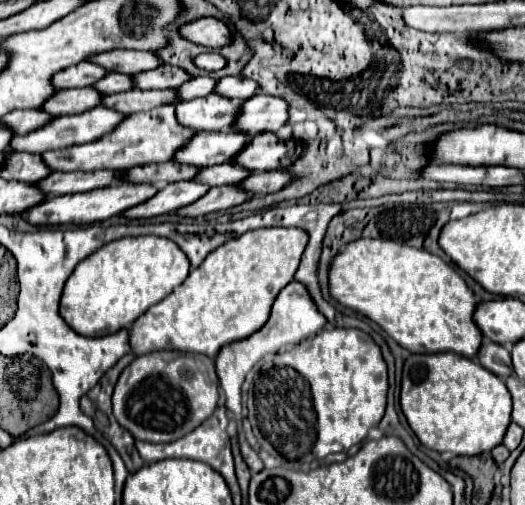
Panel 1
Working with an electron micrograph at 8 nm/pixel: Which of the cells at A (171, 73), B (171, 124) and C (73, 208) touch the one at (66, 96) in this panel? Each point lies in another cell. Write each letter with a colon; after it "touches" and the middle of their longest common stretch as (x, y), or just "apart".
A: apart
B: apart
C: apart

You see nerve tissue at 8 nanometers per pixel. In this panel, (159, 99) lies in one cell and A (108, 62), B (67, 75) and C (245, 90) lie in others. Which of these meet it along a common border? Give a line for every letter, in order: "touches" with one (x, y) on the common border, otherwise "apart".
A: apart
B: apart
C: apart

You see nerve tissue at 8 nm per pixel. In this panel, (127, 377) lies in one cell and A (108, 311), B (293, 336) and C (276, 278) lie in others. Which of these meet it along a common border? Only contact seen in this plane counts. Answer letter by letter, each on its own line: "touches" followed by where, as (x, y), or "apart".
A: apart
B: touches (217, 378)
C: touches (177, 350)

